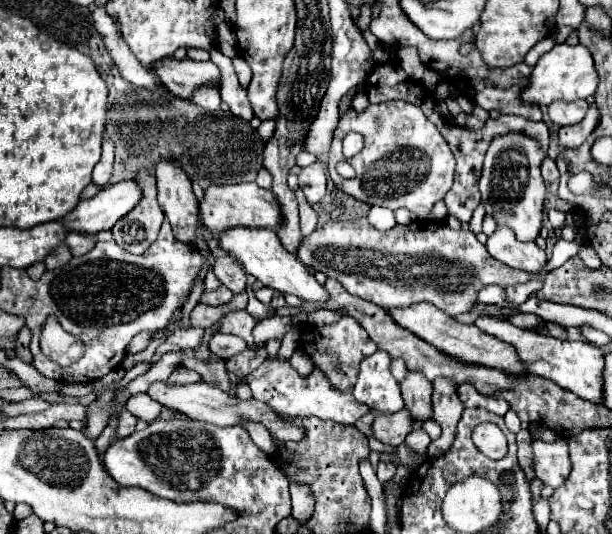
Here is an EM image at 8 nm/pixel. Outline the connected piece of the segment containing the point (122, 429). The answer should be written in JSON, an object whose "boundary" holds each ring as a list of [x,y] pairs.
{"boundary":[[[123,410],[119,414],[119,420],[117,420],[117,432],[113,436],[113,442],[115,440],[121,440],[121,438],[127,438],[135,431],[135,426],[137,424],[137,418],[133,414],[129,414],[127,410]]]}

